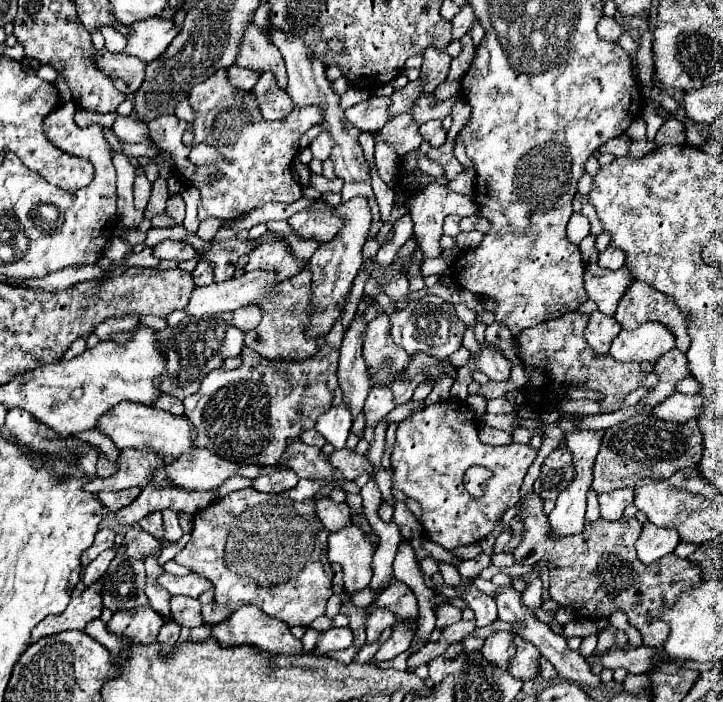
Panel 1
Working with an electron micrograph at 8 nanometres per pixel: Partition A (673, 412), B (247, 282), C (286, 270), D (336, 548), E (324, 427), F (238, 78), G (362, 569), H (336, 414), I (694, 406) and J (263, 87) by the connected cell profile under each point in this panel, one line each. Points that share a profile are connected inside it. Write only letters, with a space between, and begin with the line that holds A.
A I
B
C
D G
E H
F
J

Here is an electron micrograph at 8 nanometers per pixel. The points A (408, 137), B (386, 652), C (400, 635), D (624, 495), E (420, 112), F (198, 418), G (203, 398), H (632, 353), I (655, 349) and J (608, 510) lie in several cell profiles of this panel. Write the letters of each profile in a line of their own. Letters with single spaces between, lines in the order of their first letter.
A
B C
D J
E
F G
H I

